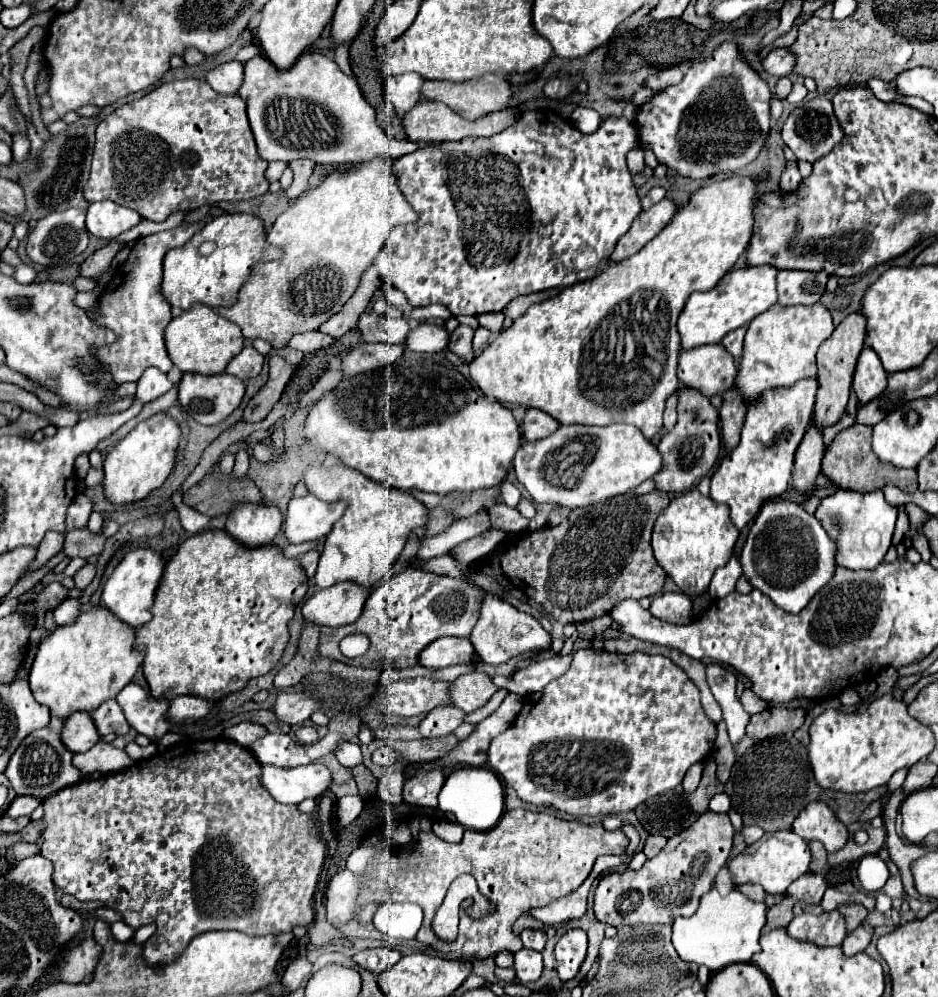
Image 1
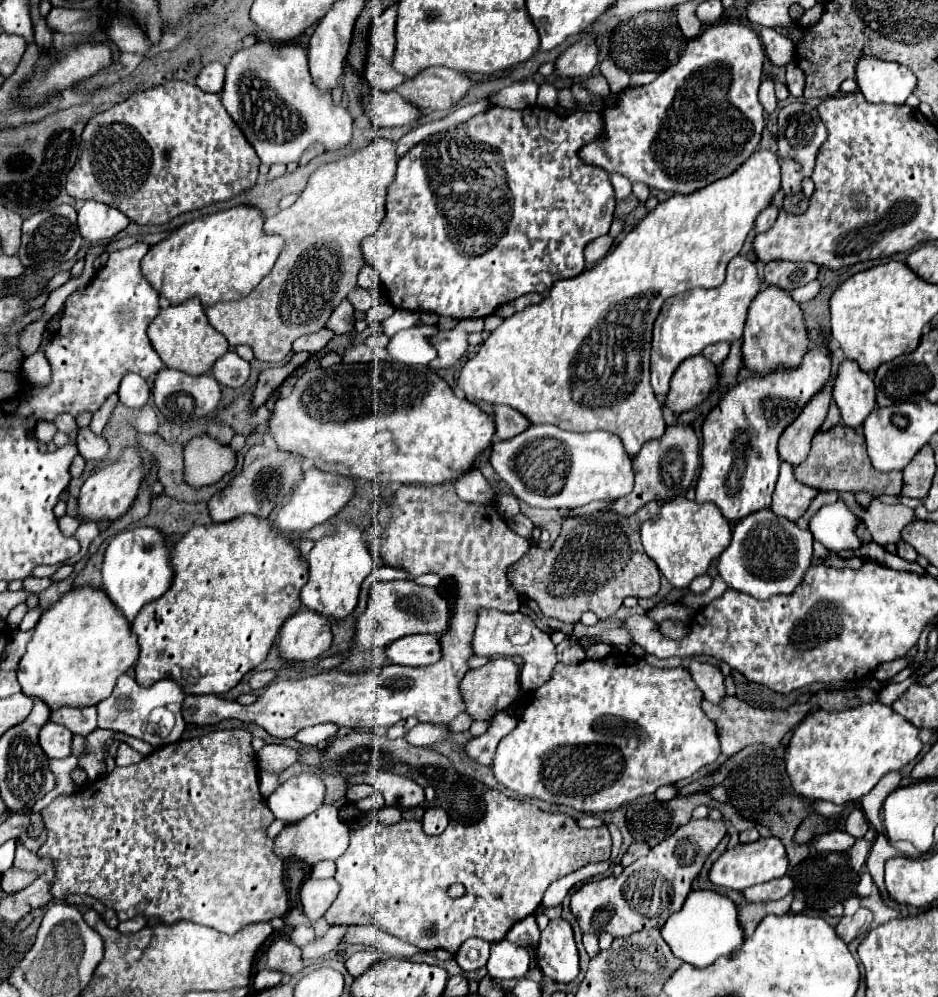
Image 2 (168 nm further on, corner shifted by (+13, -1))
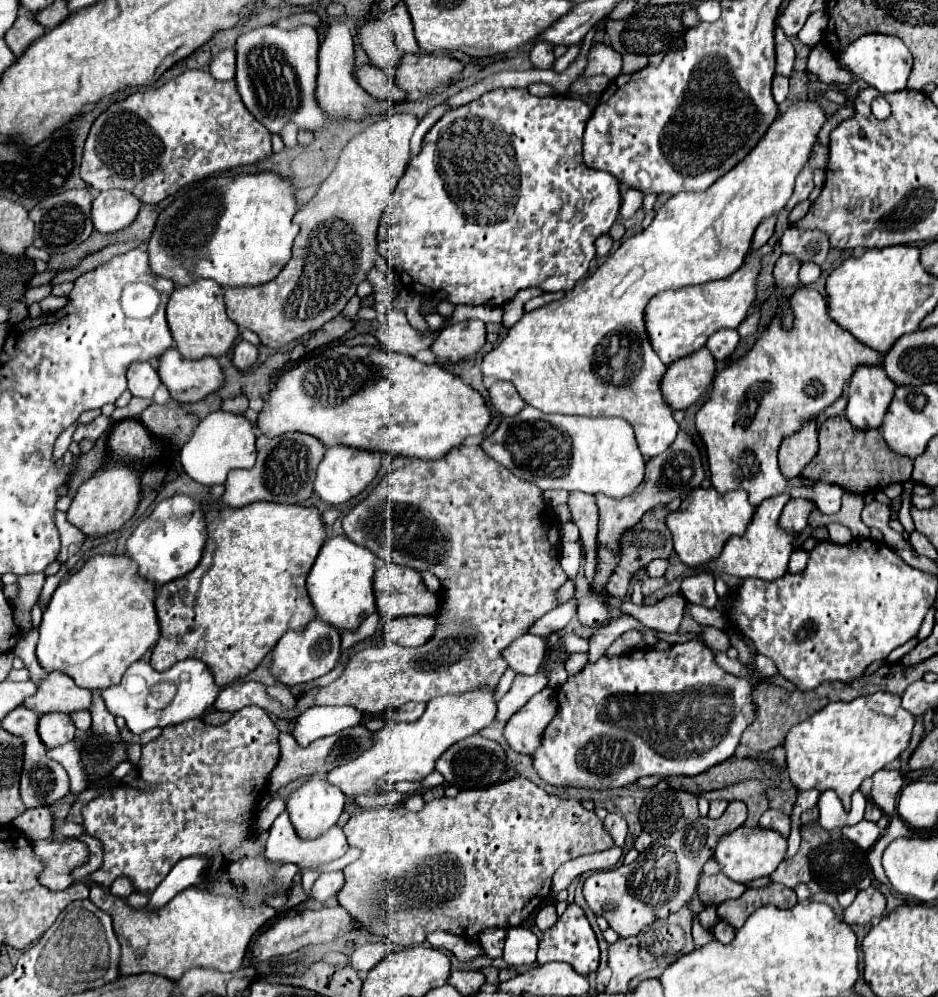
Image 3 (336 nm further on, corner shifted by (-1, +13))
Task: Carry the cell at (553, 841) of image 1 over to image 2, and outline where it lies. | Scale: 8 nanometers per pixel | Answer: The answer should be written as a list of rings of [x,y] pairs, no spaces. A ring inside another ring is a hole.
[[[486,791],[484,793],[484,813],[482,813],[482,817],[478,821],[466,825],[466,821],[450,819],[450,825],[446,827],[446,831],[442,835],[436,835],[436,837],[426,835],[422,831],[422,823],[420,821],[400,821],[396,825],[382,825],[378,821],[372,821],[370,825],[352,831],[352,835],[350,835],[350,847],[346,849],[344,855],[340,855],[340,859],[336,859],[338,871],[336,871],[336,877],[334,879],[340,883],[340,893],[338,893],[336,901],[332,903],[332,907],[326,911],[324,917],[326,917],[326,921],[330,925],[370,925],[372,923],[378,929],[382,929],[382,931],[386,931],[386,933],[390,933],[390,935],[394,935],[394,937],[398,937],[402,941],[408,941],[408,943],[412,943],[416,947],[422,947],[422,951],[430,951],[432,953],[432,951],[438,951],[438,949],[446,949],[452,955],[456,955],[458,949],[460,949],[460,945],[466,939],[470,939],[470,937],[480,937],[480,939],[484,939],[488,943],[502,941],[506,937],[508,929],[516,921],[524,919],[526,915],[532,915],[538,909],[538,905],[542,901],[542,895],[544,895],[544,891],[548,889],[550,883],[558,881],[560,877],[566,877],[566,875],[574,873],[576,869],[580,869],[580,867],[584,867],[584,865],[588,865],[592,861],[606,861],[606,859],[610,859],[610,849],[612,849],[612,839],[610,839],[610,831],[608,831],[606,825],[604,827],[598,827],[598,829],[582,829],[582,827],[578,827],[576,819],[572,819],[570,815],[564,815],[564,813],[548,813],[548,811],[538,809],[532,803],[510,799],[504,793],[500,793],[500,791]],[[450,883],[462,883],[466,887],[466,893],[460,899],[450,899],[446,895],[446,887]],[[420,915],[424,915],[428,919],[428,923],[434,923],[438,927],[438,935],[434,935],[434,937],[420,935]]]

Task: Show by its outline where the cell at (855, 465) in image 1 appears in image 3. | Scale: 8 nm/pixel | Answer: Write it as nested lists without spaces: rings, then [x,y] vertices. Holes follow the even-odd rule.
[[[842,415],[826,419],[818,429],[818,453],[802,469],[802,477],[810,481],[834,483],[854,495],[884,489],[890,483],[906,483],[912,475],[912,459],[892,453],[878,429],[858,431]]]

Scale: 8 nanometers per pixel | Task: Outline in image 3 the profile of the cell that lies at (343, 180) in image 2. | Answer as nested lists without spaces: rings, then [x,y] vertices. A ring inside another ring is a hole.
[[[394,113],[350,139],[342,149],[334,171],[318,187],[316,197],[294,215],[300,233],[294,239],[292,259],[280,275],[266,285],[226,289],[226,311],[236,325],[254,331],[264,345],[280,349],[294,339],[318,331],[324,323],[342,313],[378,255],[376,229],[382,211],[390,203],[390,197],[408,167],[408,143],[416,127],[416,115]]]

